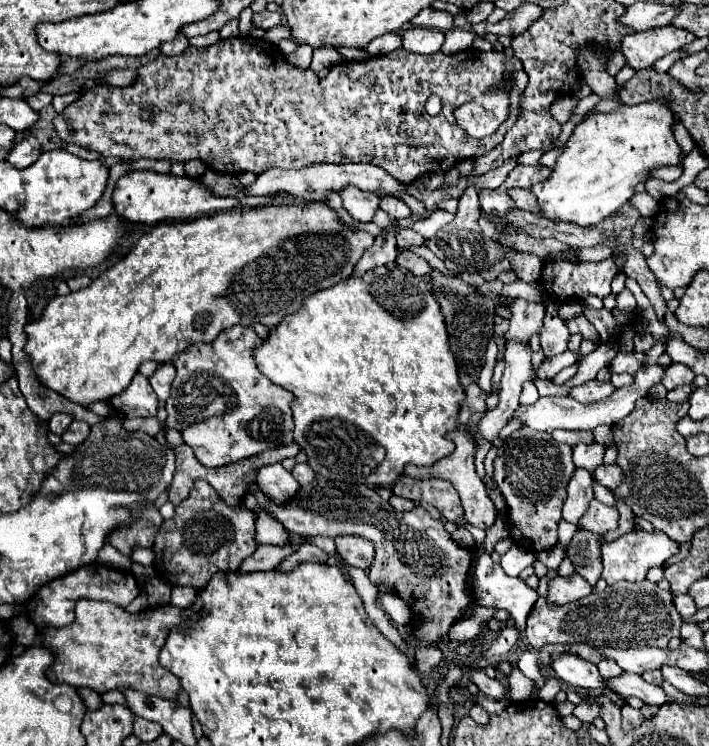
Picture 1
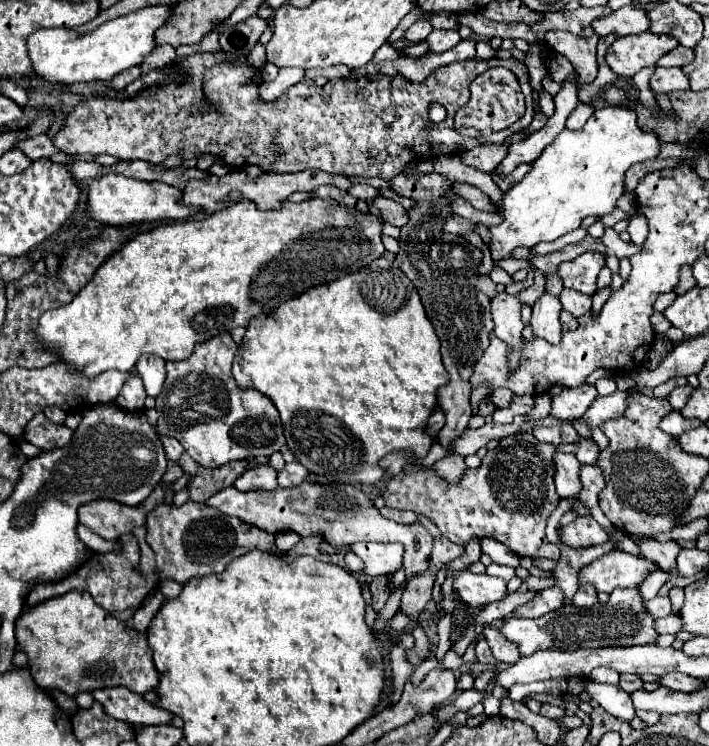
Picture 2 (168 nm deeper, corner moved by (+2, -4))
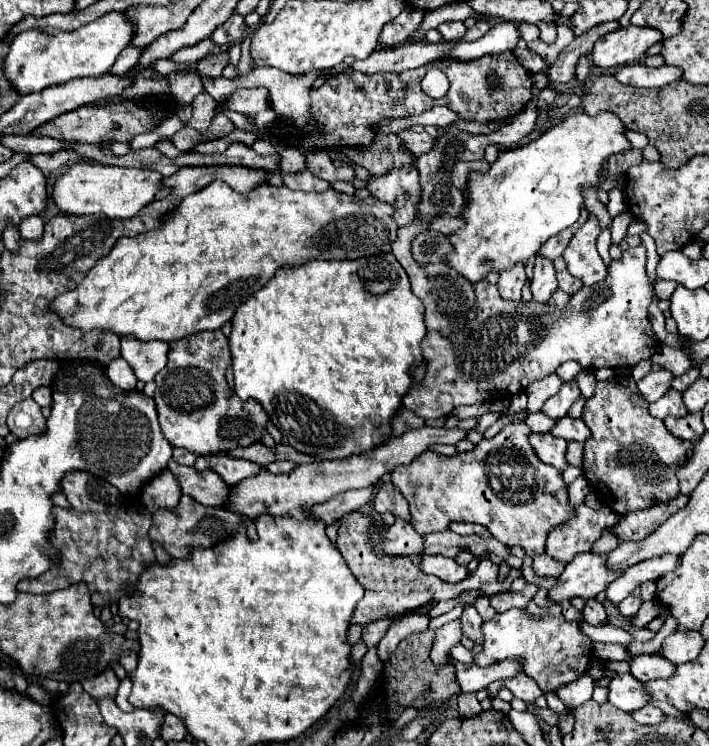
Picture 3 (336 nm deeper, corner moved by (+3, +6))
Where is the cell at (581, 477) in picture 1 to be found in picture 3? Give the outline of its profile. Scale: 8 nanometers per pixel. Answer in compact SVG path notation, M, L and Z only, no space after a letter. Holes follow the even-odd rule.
M533 434L531 436L531 446L535 448L537 456L545 462L555 466L559 472L565 472L569 468L565 460L567 452L567 440L551 436L551 434Z

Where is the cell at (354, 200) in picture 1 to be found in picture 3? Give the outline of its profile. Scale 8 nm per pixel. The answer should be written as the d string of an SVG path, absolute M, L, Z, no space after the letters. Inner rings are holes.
M301 172L299 176L297 174L287 174L283 176L283 182L287 188L291 190L315 190L315 192L325 192L331 188L329 182L313 176L311 172Z

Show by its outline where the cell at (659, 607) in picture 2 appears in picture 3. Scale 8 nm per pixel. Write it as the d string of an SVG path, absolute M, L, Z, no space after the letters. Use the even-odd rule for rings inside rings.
M627 596L623 602L619 602L619 612L623 610L623 616L631 616L639 610L639 606L643 604L643 598L641 596Z

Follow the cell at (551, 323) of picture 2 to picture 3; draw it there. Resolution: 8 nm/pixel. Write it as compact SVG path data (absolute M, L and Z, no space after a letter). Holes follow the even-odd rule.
M537 256L535 274L533 274L533 282L531 282L533 300L539 302L539 304L547 304L555 290L557 290L557 278L555 278L553 262L543 260L541 256Z

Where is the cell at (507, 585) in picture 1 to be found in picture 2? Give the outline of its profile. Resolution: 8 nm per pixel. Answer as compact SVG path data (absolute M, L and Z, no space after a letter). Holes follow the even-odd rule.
M468 570L449 571L447 576L453 577L452 588L472 608L484 608L486 604L506 596L506 582L502 578L473 574Z

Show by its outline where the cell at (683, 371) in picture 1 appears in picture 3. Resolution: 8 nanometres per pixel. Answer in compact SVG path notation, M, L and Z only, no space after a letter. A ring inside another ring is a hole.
M659 370L659 372L647 374L643 380L639 380L637 388L639 388L639 394L647 402L655 402L669 390L671 380L673 380L673 374L669 370Z

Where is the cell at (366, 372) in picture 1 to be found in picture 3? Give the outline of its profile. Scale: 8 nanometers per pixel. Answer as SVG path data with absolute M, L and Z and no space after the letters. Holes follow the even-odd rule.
M379 254L359 260L311 260L297 268L283 268L279 270L273 280L253 294L251 300L239 306L235 312L231 324L233 332L229 336L231 356L233 356L233 376L235 376L235 392L241 400L255 398L263 404L267 414L271 416L271 422L281 430L283 438L287 438L289 446L295 450L315 456L319 460L333 460L333 458L347 458L353 454L367 454L381 446L387 438L393 436L391 420L401 408L401 400L411 390L413 380L423 378L423 352L421 352L421 340L427 336L425 324L423 324L423 302L411 292L411 284L407 278L407 272L401 268L401 264L395 260L393 254Z

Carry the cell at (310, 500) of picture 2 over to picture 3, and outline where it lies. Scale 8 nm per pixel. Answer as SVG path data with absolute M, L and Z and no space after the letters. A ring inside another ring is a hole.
M173 460L167 464L167 468L179 478L183 494L193 496L197 502L205 506L225 506L229 500L231 486L223 484L221 476L215 476L215 472L197 472L189 466L179 466Z

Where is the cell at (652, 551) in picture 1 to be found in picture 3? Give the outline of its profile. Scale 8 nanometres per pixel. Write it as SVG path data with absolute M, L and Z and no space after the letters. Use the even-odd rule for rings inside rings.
M585 552L575 556L559 576L559 584L549 590L549 598L555 602L569 600L575 596L591 598L607 588L623 572L607 568L607 554Z

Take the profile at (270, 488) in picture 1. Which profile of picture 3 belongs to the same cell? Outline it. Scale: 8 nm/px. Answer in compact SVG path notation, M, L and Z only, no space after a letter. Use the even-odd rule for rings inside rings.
M213 454L213 456L199 456L195 462L195 470L213 470L217 472L229 486L239 484L245 478L257 476L261 472L261 466L251 460L235 460L225 454Z

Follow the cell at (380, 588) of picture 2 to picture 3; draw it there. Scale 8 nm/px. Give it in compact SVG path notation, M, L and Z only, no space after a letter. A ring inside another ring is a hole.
M359 512L345 514L343 520L339 522L339 538L337 538L339 552L343 554L347 566L351 568L351 572L357 576L357 580L365 588L365 596L359 602L359 606L355 608L351 624L367 626L369 622L375 622L375 620L385 618L385 616L413 612L413 610L417 610L417 608L421 608L429 602L457 600L457 598L461 598L461 594L465 594L469 590L479 590L481 596L491 596L495 592L509 590L511 582L521 576L519 568L511 568L507 578L501 582L499 580L499 564L483 558L479 562L479 568L473 572L473 576L469 580L463 580L459 584L447 584L447 582L439 580L437 576L427 576L425 572L419 572L417 560L411 560L411 558L405 558L405 556L383 556L381 552L375 550L373 544L363 542L363 540L371 540L371 534L369 534L371 532L371 522L373 520L369 516L359 514Z

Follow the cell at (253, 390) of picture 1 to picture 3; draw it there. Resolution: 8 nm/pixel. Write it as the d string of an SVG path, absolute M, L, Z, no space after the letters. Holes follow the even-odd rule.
M221 330L197 332L171 342L167 366L155 376L155 404L163 434L173 446L187 448L197 456L229 452L261 442L267 434L269 416L257 400L241 400L227 384L225 370L231 366L229 340Z

